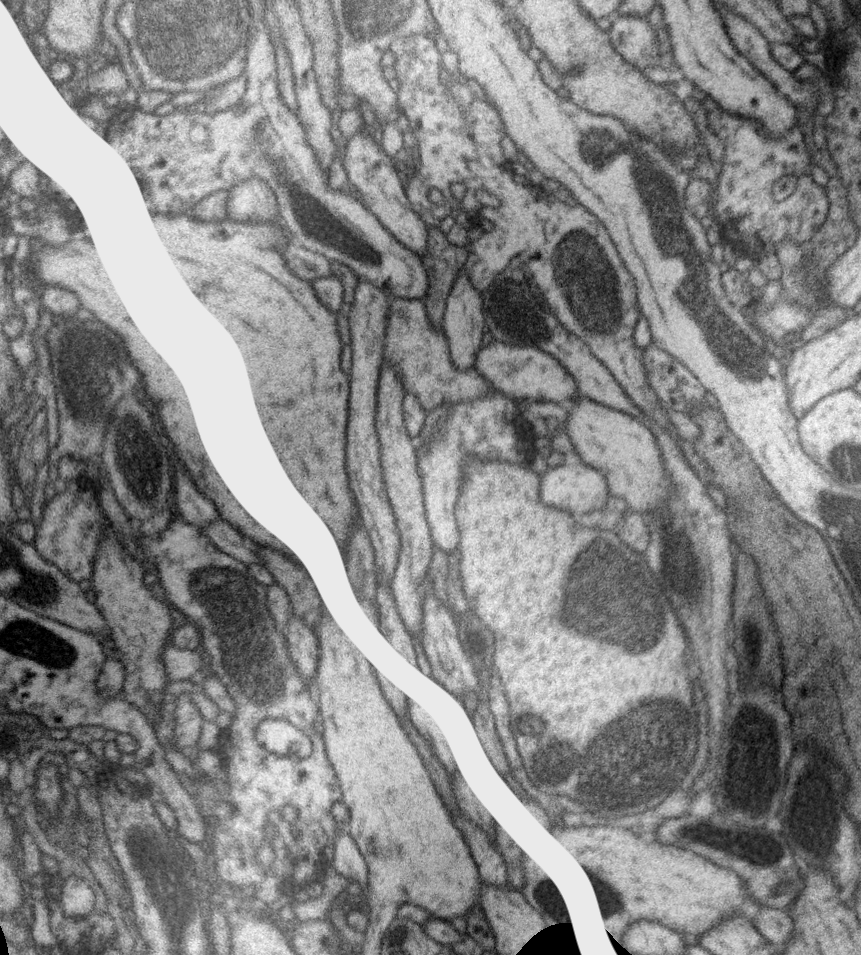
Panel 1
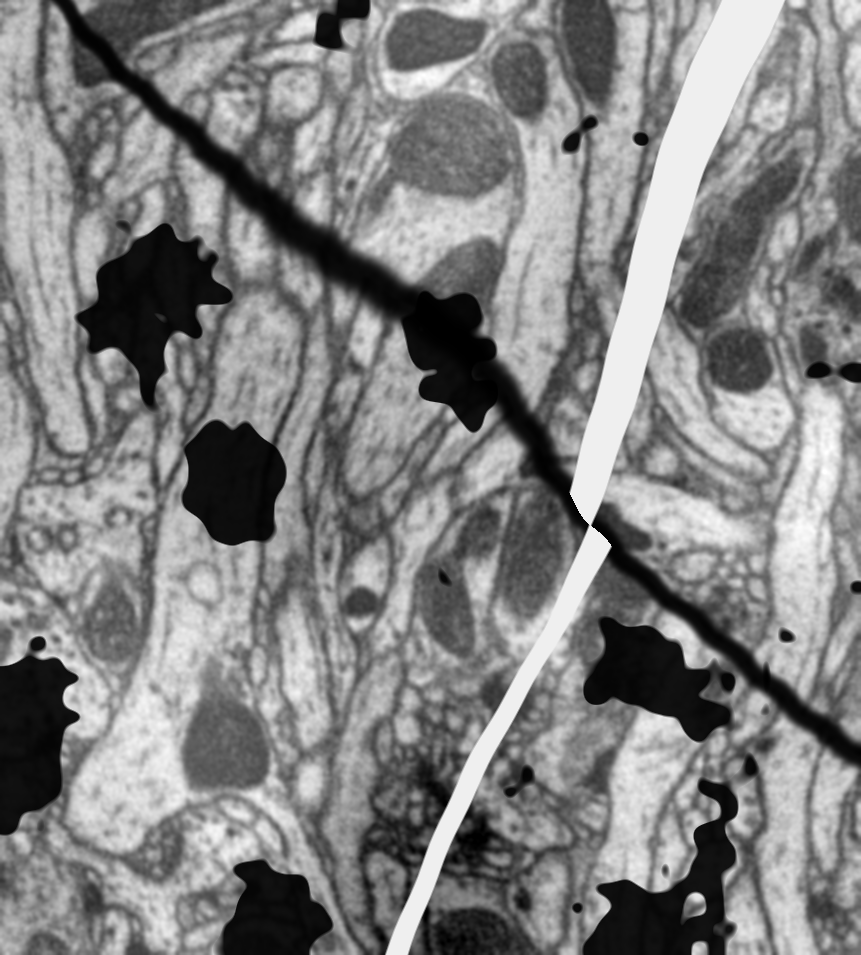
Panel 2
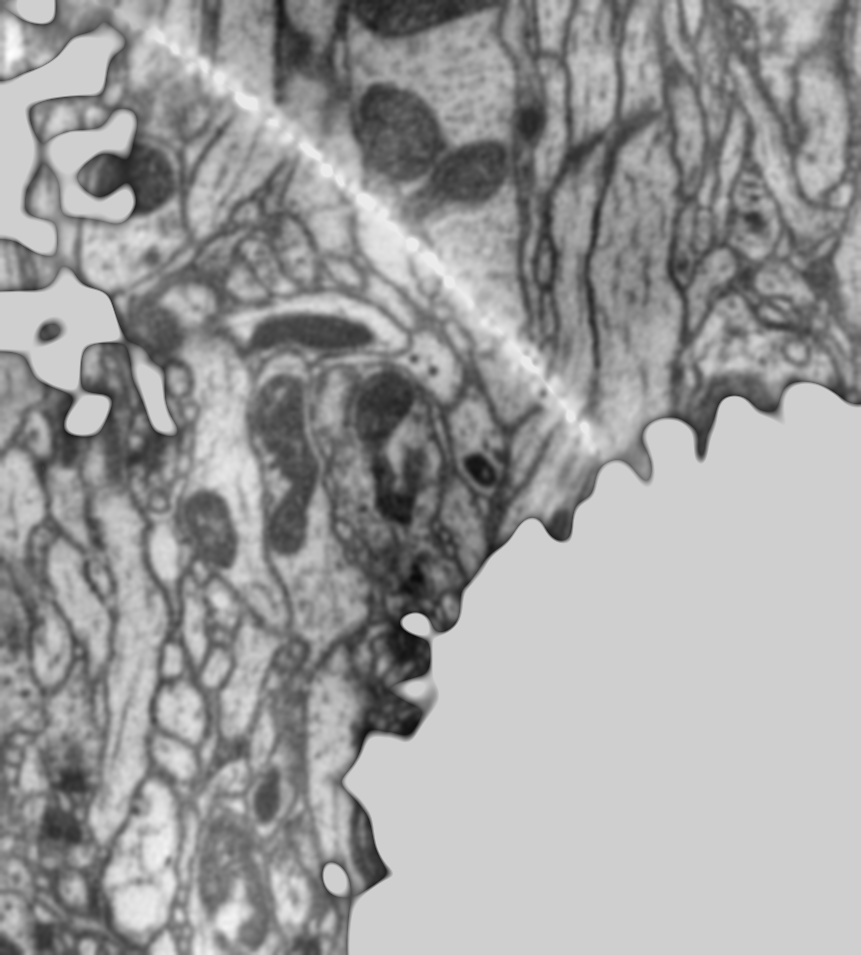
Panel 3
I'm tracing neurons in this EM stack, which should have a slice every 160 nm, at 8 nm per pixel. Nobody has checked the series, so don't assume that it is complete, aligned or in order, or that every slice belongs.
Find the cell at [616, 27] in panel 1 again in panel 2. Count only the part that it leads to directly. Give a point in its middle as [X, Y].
[683, 795]

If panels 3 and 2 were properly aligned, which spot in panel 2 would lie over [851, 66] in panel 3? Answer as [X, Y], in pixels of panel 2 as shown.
[0, 167]

